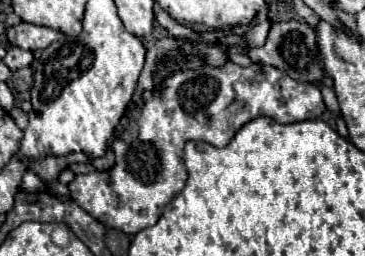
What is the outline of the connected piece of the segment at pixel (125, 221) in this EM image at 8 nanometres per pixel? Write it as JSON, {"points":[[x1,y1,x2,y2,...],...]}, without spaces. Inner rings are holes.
{"points":[[227,62,227,66,223,66,223,70,211,70,211,68,203,68,203,70,181,70,179,74,173,74,171,78,167,78,167,80,163,82,163,86,159,86,157,92,153,90,153,92,145,92,145,94,143,94,141,110,139,110,139,114,135,116,135,122,129,122,129,126,125,128,125,132,113,142,113,152,115,152,115,160,117,160,115,166,113,166,111,170,107,170,107,172,89,172,87,176,85,176,85,174,77,174,77,176,69,182,71,198,73,198,73,200,75,200,85,212,89,212,95,220,99,220,101,224,105,224,105,226,109,226,109,228,123,230,125,234,137,234,139,230,143,230,143,228,147,228,147,226,153,226,153,224,159,220,163,208,165,208,165,206,167,206,167,204,169,204,169,202,171,202,171,200,183,190,185,180,187,180,187,170,185,170,185,166,183,166,183,158,181,158,185,142,189,142,189,140,197,140,197,142,205,142,205,144,211,144,211,146,223,148,223,146,227,146,227,144,231,142,231,138,235,136,235,132,237,132,243,124,247,124,249,120,253,120,253,118,257,118,257,116,269,116,269,118,273,118,273,120,279,122,279,124,291,124,291,122,315,120,315,118,319,118,325,110,327,110,327,108,325,108,325,104,323,104,323,98,321,98,321,92,319,92,317,86,299,84,299,82,295,82,293,78,289,78,287,74,283,74,283,70,275,70,275,66,251,64,249,68,241,68,241,66,233,64,233,62]]}

